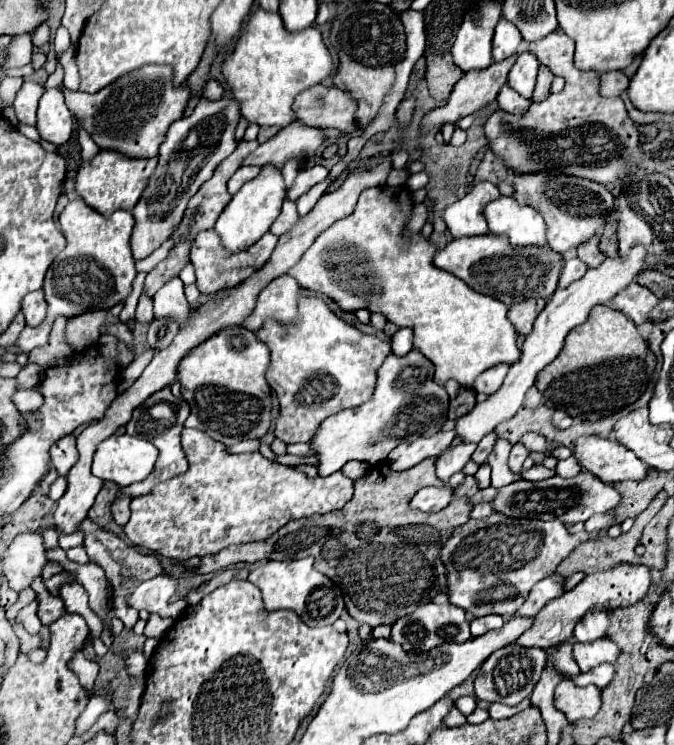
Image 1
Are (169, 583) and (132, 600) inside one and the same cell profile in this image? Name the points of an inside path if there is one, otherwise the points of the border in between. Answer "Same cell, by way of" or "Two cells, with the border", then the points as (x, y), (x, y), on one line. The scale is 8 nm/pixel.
Same cell, by way of (143, 588)

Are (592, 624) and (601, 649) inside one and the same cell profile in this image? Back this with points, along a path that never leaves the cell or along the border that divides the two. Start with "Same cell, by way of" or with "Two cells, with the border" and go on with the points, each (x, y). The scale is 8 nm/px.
Two cells, with the border (575, 641), (581, 642), (582, 644), (587, 644), (596, 642), (596, 640), (601, 640), (602, 638), (607, 637)

